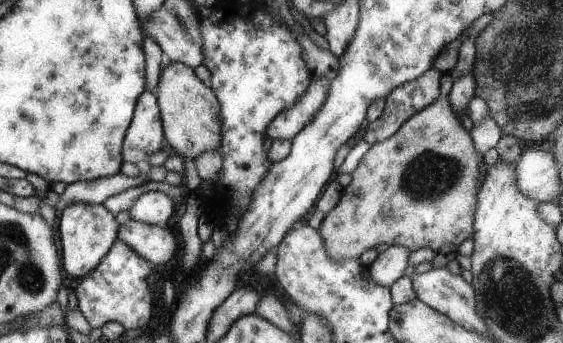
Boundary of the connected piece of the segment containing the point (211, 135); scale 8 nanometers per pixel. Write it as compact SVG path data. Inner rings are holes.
M166 60L165 66L160 69L155 94L160 110L163 141L177 155L194 162L204 152L218 151L222 137L219 103L214 92L197 79L191 67Z

